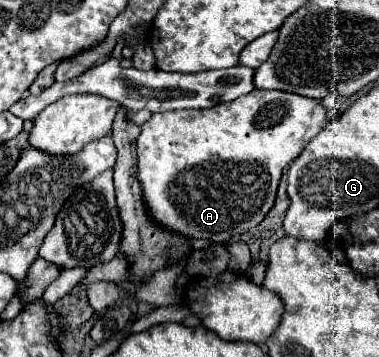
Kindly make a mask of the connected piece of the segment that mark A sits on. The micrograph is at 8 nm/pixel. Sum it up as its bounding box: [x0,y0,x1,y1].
[138,88,328,244]

